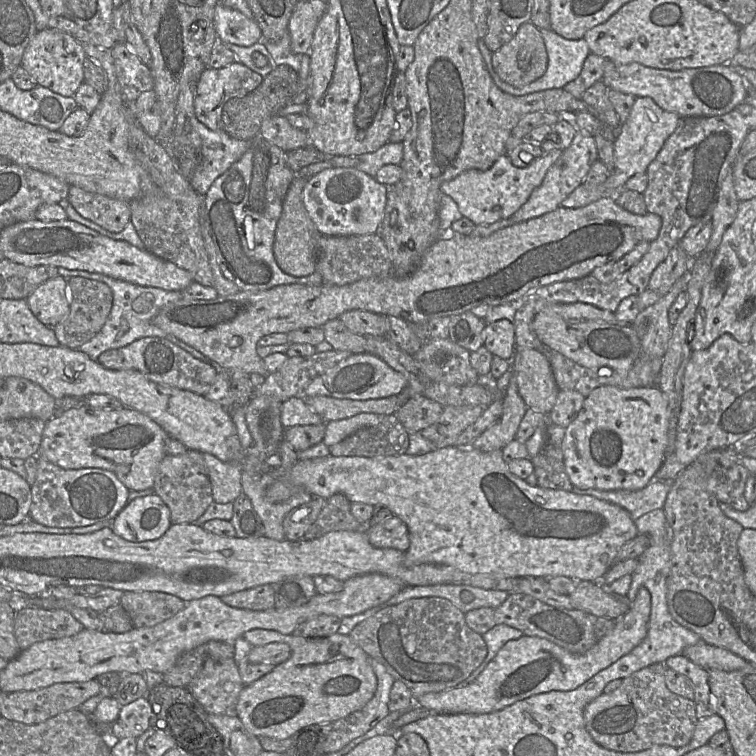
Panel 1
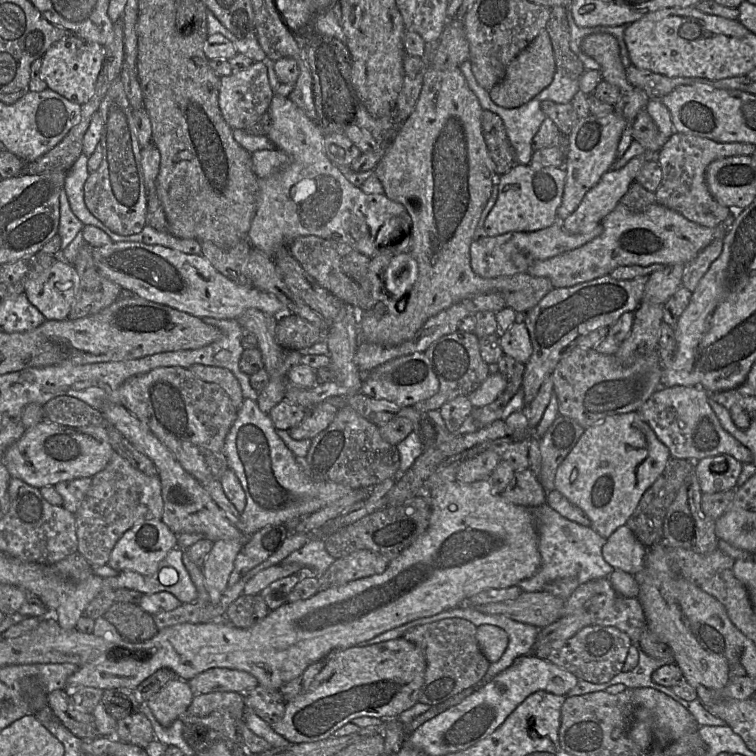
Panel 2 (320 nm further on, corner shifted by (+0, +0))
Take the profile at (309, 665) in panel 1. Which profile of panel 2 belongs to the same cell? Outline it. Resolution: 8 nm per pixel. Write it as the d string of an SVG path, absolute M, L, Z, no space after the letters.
M404 638L334 651L325 658L324 667L316 675L309 689L286 702L283 717L270 726L290 743L297 744L327 739L337 729L355 718L363 716L380 719L398 718L403 711L418 702L419 692L424 682L425 668L426 661L421 649Z

